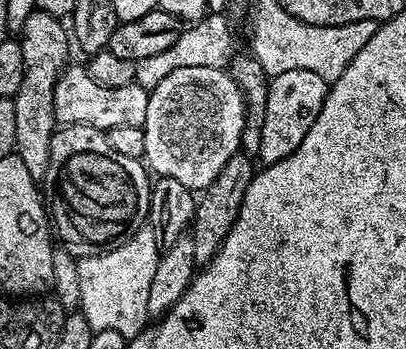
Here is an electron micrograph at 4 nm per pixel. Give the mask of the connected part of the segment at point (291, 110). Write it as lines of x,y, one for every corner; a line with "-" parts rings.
285,70
285,74
270,77
265,102
265,122
261,122
261,150
258,159
264,165
289,158
311,134
313,122
319,120
321,106
327,97
328,81
322,80
313,70

